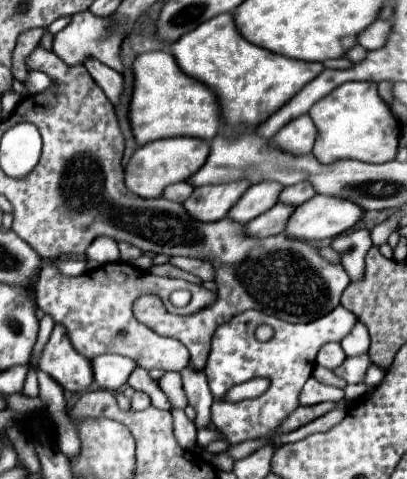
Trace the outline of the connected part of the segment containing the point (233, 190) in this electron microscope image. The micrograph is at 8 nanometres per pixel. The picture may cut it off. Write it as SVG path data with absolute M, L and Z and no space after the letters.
M245 179L221 185L203 185L193 191L183 207L193 219L203 223L215 223L225 217L227 209L233 207L233 203L243 195L249 185L251 183Z

